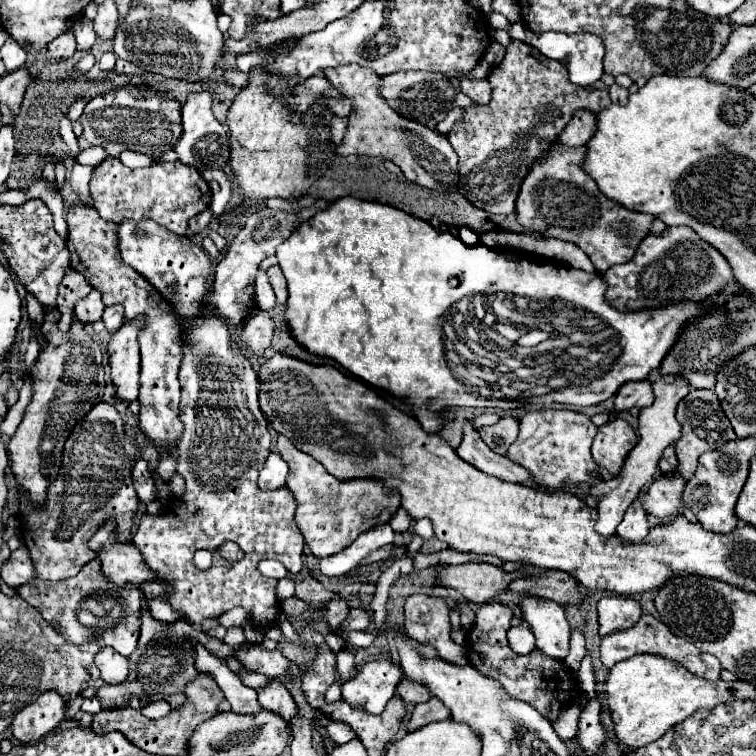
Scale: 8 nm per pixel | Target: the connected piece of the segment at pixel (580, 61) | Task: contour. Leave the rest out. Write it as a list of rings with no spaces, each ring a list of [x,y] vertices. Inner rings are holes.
[[[491,11],[487,14],[488,22],[493,28],[502,28],[508,30],[508,34],[532,48],[536,48],[540,54],[544,54],[546,58],[552,58],[552,60],[560,60],[566,64],[568,68],[568,74],[570,74],[570,80],[572,84],[576,86],[584,86],[584,88],[590,88],[594,82],[600,80],[600,76],[604,74],[602,70],[602,58],[604,58],[604,42],[594,36],[594,34],[562,34],[562,32],[542,32],[542,34],[536,34],[532,32],[530,28],[524,26],[524,20],[516,22],[516,24],[509,24],[507,18],[497,12]]]

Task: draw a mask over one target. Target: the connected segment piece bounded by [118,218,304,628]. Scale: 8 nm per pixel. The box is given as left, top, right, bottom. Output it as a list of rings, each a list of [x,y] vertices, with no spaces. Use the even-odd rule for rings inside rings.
[[[144,218],[140,222],[124,220],[118,226],[118,250],[124,264],[132,266],[140,276],[144,276],[172,306],[174,314],[188,328],[184,332],[184,352],[182,366],[178,372],[180,380],[180,420],[184,420],[184,436],[176,442],[176,460],[180,460],[176,472],[186,480],[186,490],[182,496],[176,496],[172,504],[164,506],[160,514],[150,516],[144,514],[134,532],[134,544],[144,554],[146,564],[166,582],[174,584],[174,594],[170,596],[170,604],[178,608],[192,624],[200,626],[204,618],[218,618],[220,614],[242,606],[250,612],[252,620],[260,628],[268,628],[276,622],[280,612],[280,602],[276,598],[276,582],[274,578],[262,576],[256,566],[264,558],[276,558],[292,574],[302,570],[302,550],[304,538],[294,522],[296,500],[290,490],[274,490],[262,492],[258,490],[258,472],[264,466],[270,454],[270,432],[268,422],[258,406],[258,376],[252,368],[252,362],[238,350],[238,344],[230,336],[230,326],[222,316],[216,316],[212,308],[208,308],[206,296],[210,292],[208,280],[212,274],[212,262],[208,254],[198,246],[196,240],[186,236],[176,236],[174,232],[162,228],[160,224]],[[224,542],[236,542],[244,552],[242,560],[228,562],[218,552]],[[196,550],[208,550],[214,556],[214,564],[210,570],[198,570],[192,562]]]

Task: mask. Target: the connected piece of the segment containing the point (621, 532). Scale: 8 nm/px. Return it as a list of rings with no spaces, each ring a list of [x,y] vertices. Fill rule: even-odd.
[[[636,500],[626,510],[626,516],[624,516],[622,524],[618,526],[618,536],[622,538],[624,544],[640,544],[648,536],[648,530],[650,530],[650,526],[646,520],[646,512],[642,510],[640,500]]]

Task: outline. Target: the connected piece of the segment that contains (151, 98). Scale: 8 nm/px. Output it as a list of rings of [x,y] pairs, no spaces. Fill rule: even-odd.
[[[124,86],[94,96],[80,116],[80,122],[84,126],[84,132],[78,138],[80,150],[102,146],[106,154],[114,158],[118,158],[122,150],[134,150],[154,158],[154,162],[158,162],[164,152],[172,150],[182,132],[180,102],[174,100],[170,94],[158,94],[152,90],[148,90],[144,100],[138,100],[136,94],[140,92],[130,92],[130,88]]]

